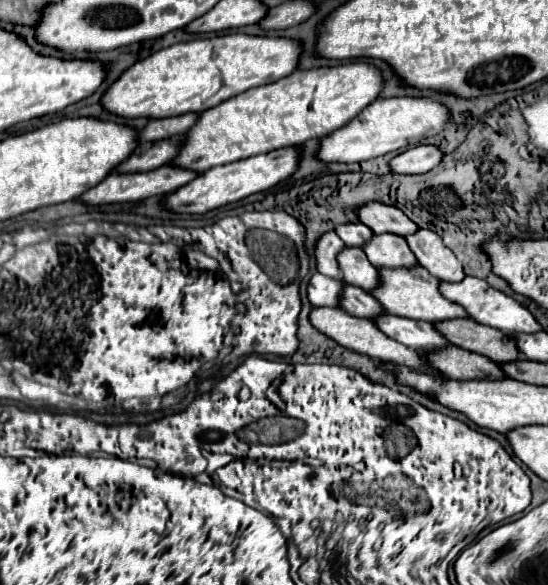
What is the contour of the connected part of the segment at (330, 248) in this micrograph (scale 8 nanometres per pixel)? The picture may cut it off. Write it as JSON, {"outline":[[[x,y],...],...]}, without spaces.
{"outline":[[[335,232],[323,234],[323,238],[317,242],[317,250],[315,250],[317,270],[319,270],[323,276],[341,278],[339,264],[337,264],[337,254],[339,254],[343,248],[345,248],[345,244],[343,244],[343,240],[341,240]]]}

